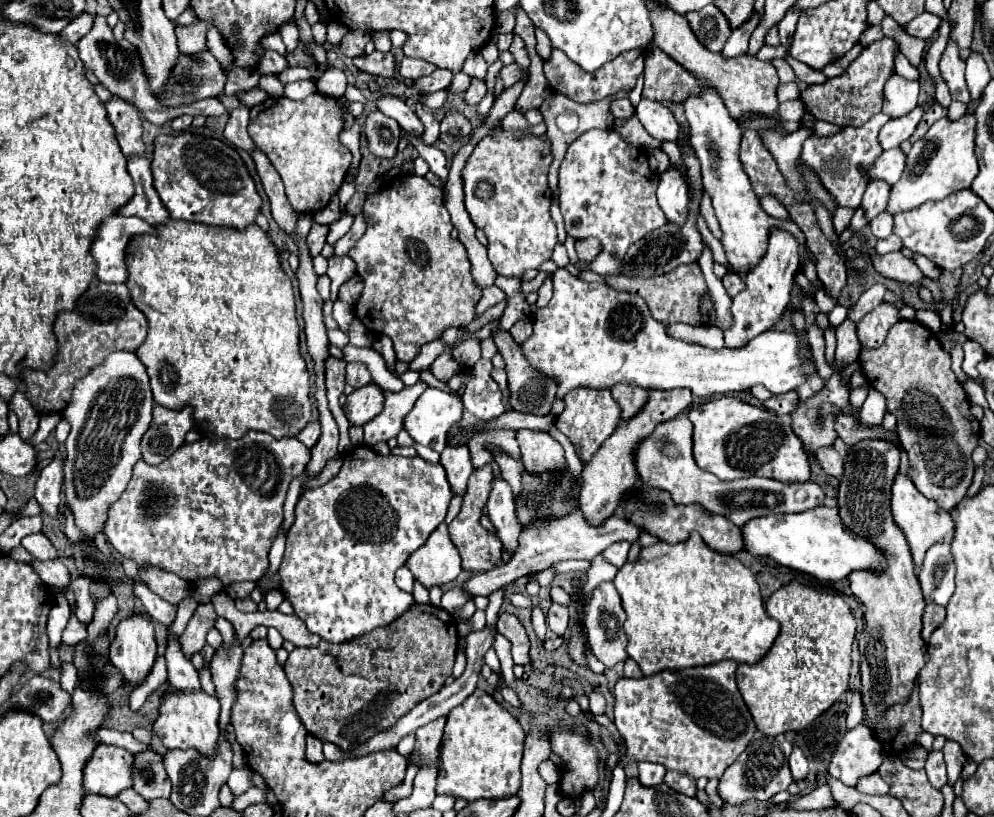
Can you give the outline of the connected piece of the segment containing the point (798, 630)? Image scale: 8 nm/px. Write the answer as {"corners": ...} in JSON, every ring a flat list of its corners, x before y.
{"corners":[[798,581,772,593,766,611,780,621,780,635,758,663,738,665,736,683,756,729,780,735,806,729,846,691,856,621,840,595,822,593]]}

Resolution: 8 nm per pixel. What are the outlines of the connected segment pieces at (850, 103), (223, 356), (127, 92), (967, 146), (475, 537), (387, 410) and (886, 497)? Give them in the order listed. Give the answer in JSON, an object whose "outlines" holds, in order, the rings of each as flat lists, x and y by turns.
{"outlines":[[[884,37,880,41,874,41,862,49,862,53,848,65,848,69,832,79,826,79,820,85,808,85,806,91,802,91,800,99,806,105,806,111,812,113,816,119,834,123,834,125,852,125,860,127,864,125,872,115,880,113,882,99,884,99,884,83,894,73,894,59,900,53,898,41,892,37]],[[170,219,164,225,156,225,156,235,140,235,134,237,128,245,128,255,126,255,126,269,128,269,128,279,126,287,132,291,132,303,144,311,148,319,148,335,144,343,138,347,136,355,144,363,148,377,150,377,150,387,154,393,154,401,162,407,168,409,180,409,184,405,194,407,194,419,196,425,204,433,214,433,214,437,232,437,240,439,246,431,256,429,256,431,266,431,274,437,296,437,306,423,310,421,310,383,308,383,308,369,306,361,298,353,298,335,300,327,296,321,296,311,294,311,294,289,290,277,282,269,283,261,290,256,288,251,279,253,276,245,272,243,270,235,260,229,256,223,250,223,244,231,234,231,232,227,212,227,212,225,200,225,200,223,190,223,190,221,176,221]],[[96,17,94,21,94,27,88,35,84,35,80,41,78,41,78,51,80,51,80,59,84,61,84,65,98,77,98,81,116,97,132,103,138,107,138,111,144,115,144,119,148,119,150,123,156,123,156,125,162,125,166,123,168,119,172,117,178,117,182,113,188,113,192,117,196,115,206,115,206,117,218,117,227,112,222,101,216,97,216,99,202,99,198,103,192,103,192,105,186,105,186,107,178,107,178,109,172,109,172,107,162,107,156,97,152,95,150,87,148,87,148,79,144,75,144,67,140,63,140,53,136,51,136,47,132,47,132,43,128,41,116,41,114,35,112,35,112,27,106,23,106,17]],[[966,113,958,121,950,121,948,117,936,121,928,129,928,133,914,143,912,151,908,153,908,157,912,159,906,163,900,181,894,183,890,189,886,213,896,215,898,211,918,207,924,201,940,201,954,191,970,187,974,177,978,175,978,163,974,155,974,129,976,119,972,113]],[[484,465,484,467,478,467,470,479,468,479,468,489,466,489,466,495,464,495,464,501,462,501,462,509,458,513,458,517,448,525,450,527,450,535,452,535,452,543,456,543,456,549,460,551,462,555,462,569,468,569,468,571,488,571,492,567,496,567,500,563,500,557,502,557,502,547,500,547,500,539,492,533,488,533,482,525,480,525,480,515,482,515,482,509,486,505,486,499,488,499,488,493,490,493,490,481,492,481,492,467,490,465]],[[418,381,412,387,404,387,398,393,384,393,384,411,364,425,364,443,374,447,380,441,396,437,404,427,404,415,412,411,412,403,426,391,426,383]],[[864,439,848,449,848,455,844,461,844,475,842,475,840,487,838,487,838,511,840,511,840,519,844,521,844,525,848,529,852,529,856,535,860,535,860,537,868,539,872,545,876,545,886,557,886,569,882,573,852,571,852,575,848,575,850,589,864,605,864,619,866,619,866,629,862,631,858,643,860,643,860,653,864,657,860,671,862,671,862,699,864,699,864,707,866,707,866,715,868,715,868,723,864,721,864,725,868,725,868,727,872,725,874,715,878,711,884,711,890,705,908,701,908,697,912,693,914,679,918,677,918,671,926,665,926,643,920,637,922,615,924,615,926,603,924,603,920,579,914,571,912,553,908,551,908,541,902,535,900,527,896,527,892,513,890,513,892,479,898,473,898,463,900,463,900,449,896,445,886,443,882,439,874,439,874,441]]]}

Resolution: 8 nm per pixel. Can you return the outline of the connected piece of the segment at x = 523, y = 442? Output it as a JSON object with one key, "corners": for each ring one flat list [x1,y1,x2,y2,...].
{"corners":[[516,431,516,441,522,451,524,467,536,475,542,471,554,471,566,465,562,445,546,431]]}

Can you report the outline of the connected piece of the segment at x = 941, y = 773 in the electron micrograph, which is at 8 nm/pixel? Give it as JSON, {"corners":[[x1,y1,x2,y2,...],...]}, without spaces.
{"corners":[[930,751,926,759,926,773,936,789,940,789,946,783,946,763,942,751]]}

